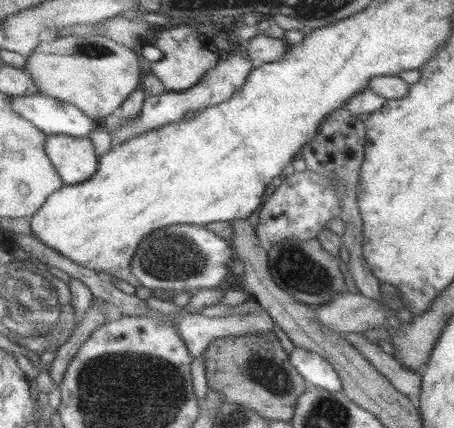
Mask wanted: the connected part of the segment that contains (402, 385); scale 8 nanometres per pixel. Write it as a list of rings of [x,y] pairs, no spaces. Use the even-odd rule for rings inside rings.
[[[346,332],[345,338],[356,346],[368,361],[372,362],[384,377],[387,377],[391,385],[405,396],[416,396],[420,393],[421,376],[413,369],[402,367],[391,355],[380,350],[378,344],[372,343],[360,332]]]

